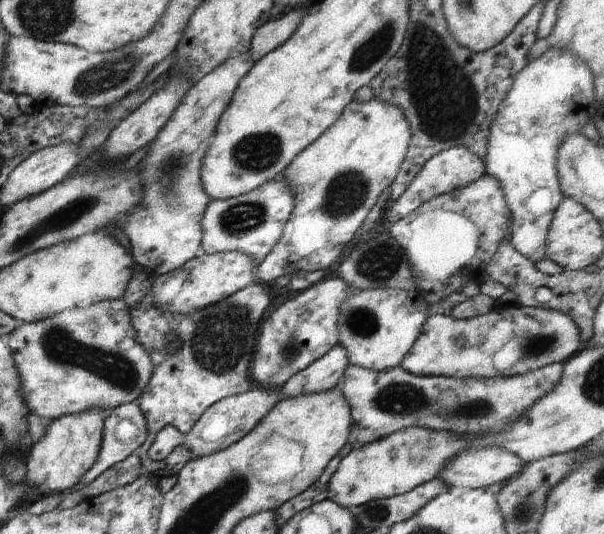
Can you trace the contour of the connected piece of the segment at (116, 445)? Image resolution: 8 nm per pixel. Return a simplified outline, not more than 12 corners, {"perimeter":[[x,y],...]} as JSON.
{"perimeter":[[138,402],[110,409],[90,483],[143,444],[147,421]]}

